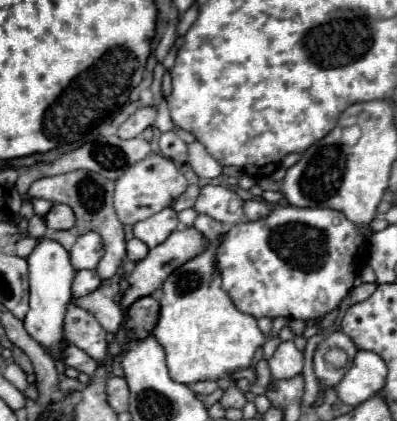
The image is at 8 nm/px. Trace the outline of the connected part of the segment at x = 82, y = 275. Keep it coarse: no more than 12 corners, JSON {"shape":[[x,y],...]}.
{"shape":[[77,271],[73,299],[93,293],[101,285],[95,271]]}

